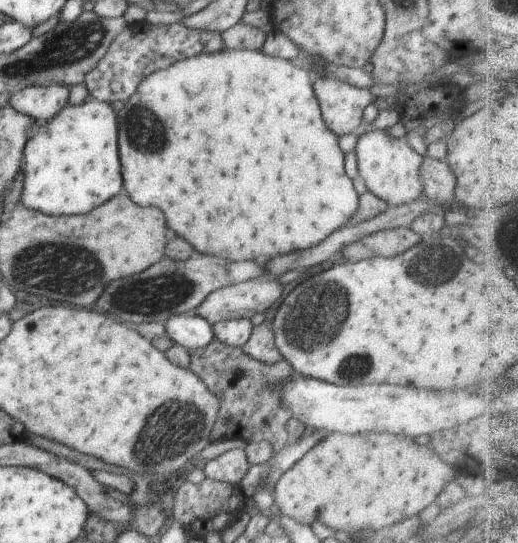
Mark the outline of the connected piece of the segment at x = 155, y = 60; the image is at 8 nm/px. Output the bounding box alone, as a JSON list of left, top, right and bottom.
[84,22,224,103]

